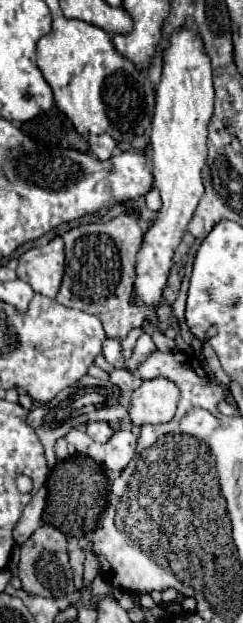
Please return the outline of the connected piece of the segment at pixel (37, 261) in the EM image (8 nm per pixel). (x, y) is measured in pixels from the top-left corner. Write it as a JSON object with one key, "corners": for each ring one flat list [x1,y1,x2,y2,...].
{"corners":[[55,236,49,244,31,248,19,258,17,276,27,282,37,294,55,298,65,270,63,238]]}

